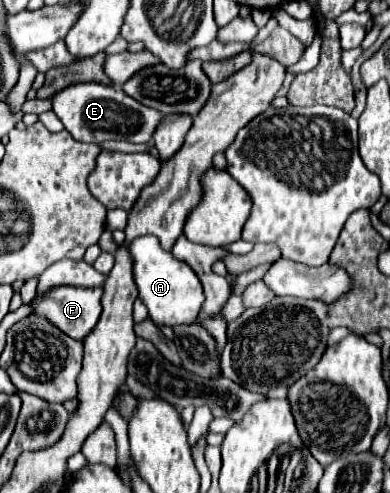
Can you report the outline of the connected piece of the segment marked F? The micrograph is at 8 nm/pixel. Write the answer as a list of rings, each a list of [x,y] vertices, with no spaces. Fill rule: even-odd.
[[[53,286],[45,296],[35,298],[31,302],[31,314],[33,316],[43,316],[51,324],[55,324],[61,332],[71,336],[73,340],[83,340],[97,324],[101,316],[101,296],[103,296],[103,286],[95,288],[83,288],[83,286]]]

